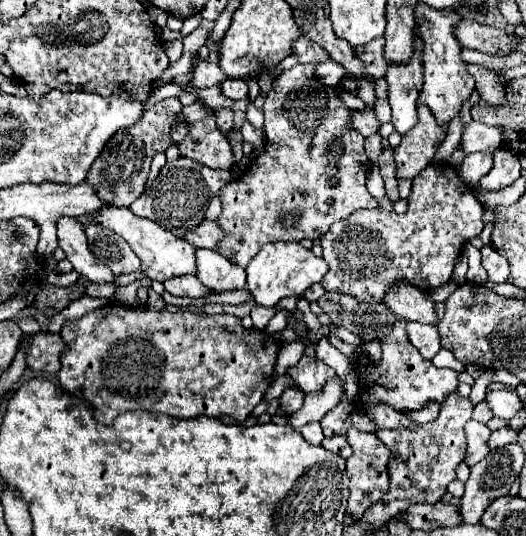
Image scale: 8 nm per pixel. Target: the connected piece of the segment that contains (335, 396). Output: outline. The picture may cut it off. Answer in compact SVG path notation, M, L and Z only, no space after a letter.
M339 378L335 380L329 380L327 388L323 392L311 392L311 394L305 394L305 402L303 406L289 414L287 416L287 424L295 430L303 428L305 424L309 422L315 422L315 420L321 420L333 406L339 404L341 396L345 394L343 390L343 382Z

